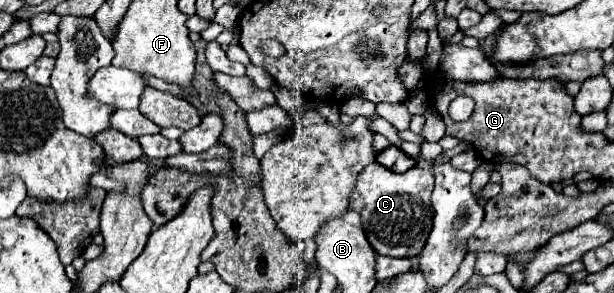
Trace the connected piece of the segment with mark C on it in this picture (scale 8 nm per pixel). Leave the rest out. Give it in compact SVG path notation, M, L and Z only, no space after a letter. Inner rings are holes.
M372 162L360 170L350 204L352 210L362 216L362 228L376 254L394 258L414 258L420 254L428 240L428 230L432 230L432 178L432 172L418 166L404 174L396 174L378 162Z

